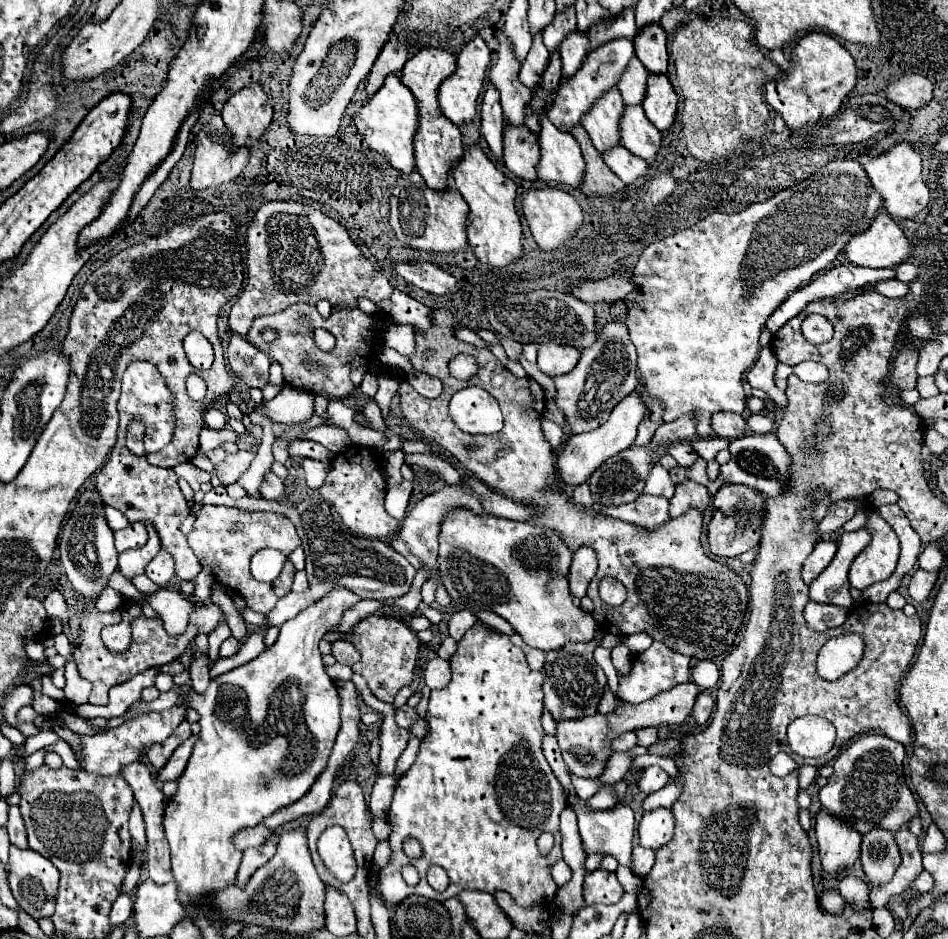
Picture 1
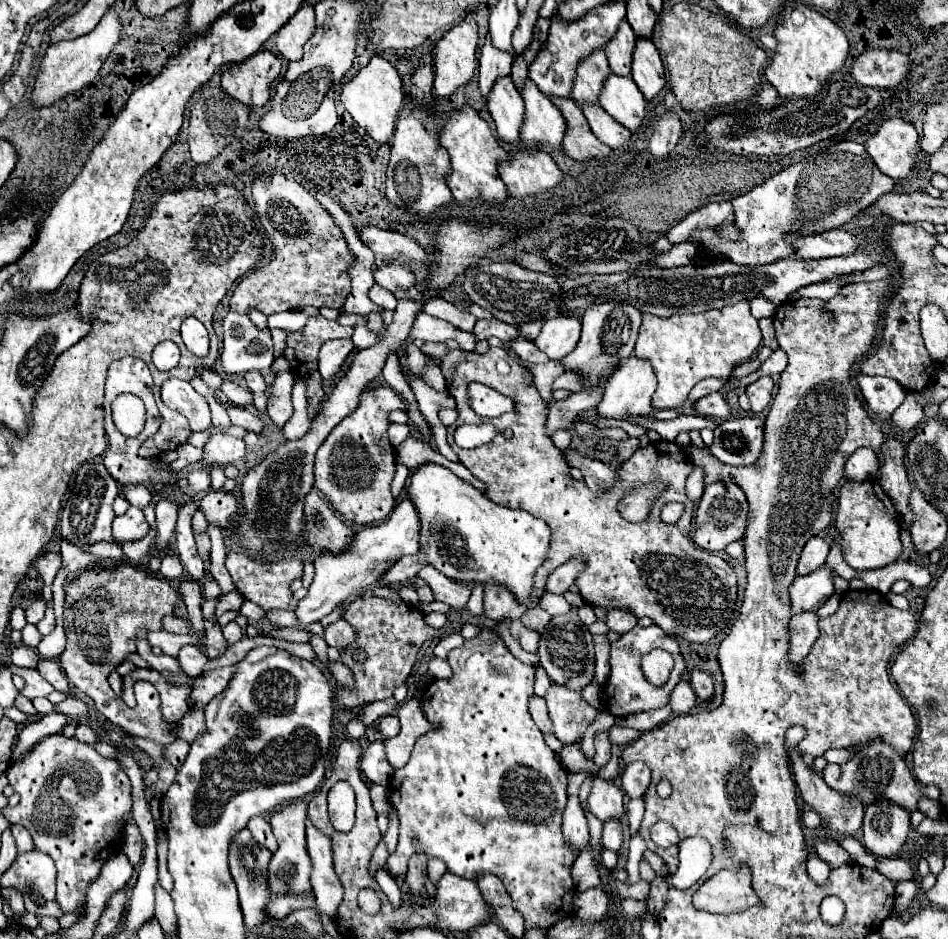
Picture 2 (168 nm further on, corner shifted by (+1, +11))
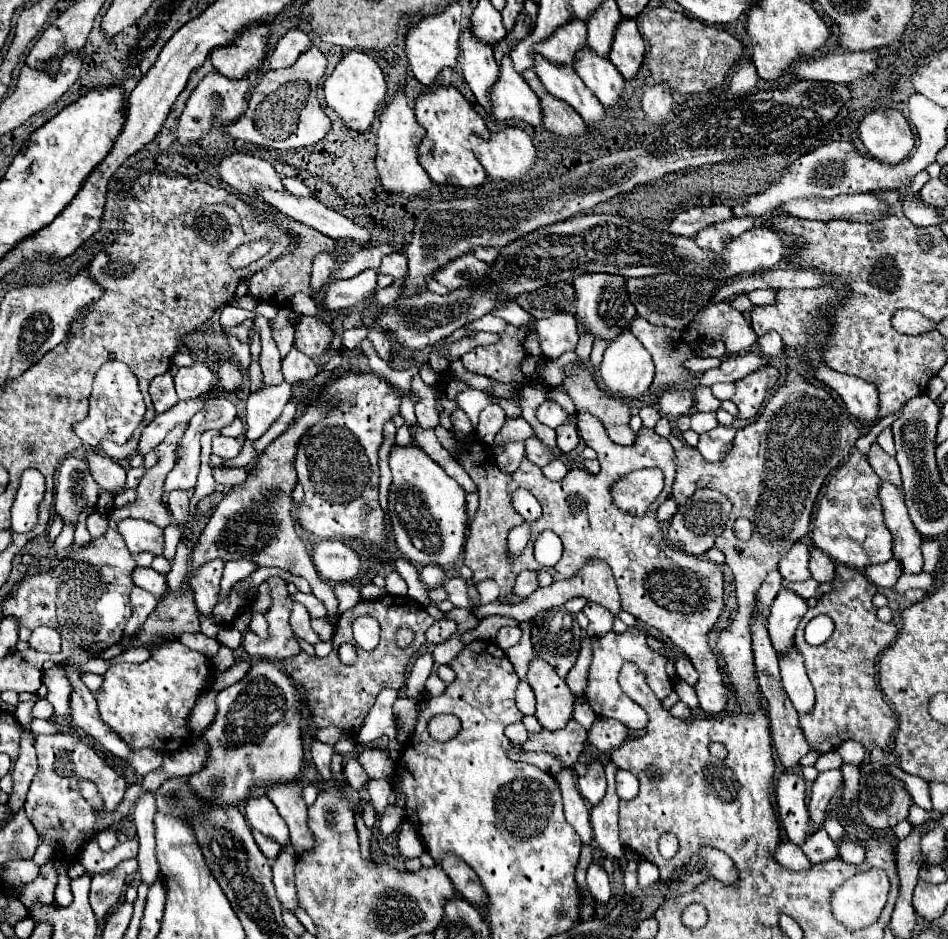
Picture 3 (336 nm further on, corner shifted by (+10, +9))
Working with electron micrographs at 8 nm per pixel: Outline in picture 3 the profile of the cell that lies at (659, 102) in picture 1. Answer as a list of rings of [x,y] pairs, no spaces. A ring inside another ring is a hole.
[[[623,18],[615,28],[609,60],[617,66],[617,70],[623,74],[623,78],[631,80],[641,66],[643,54],[645,54],[645,44],[639,36],[635,20]]]

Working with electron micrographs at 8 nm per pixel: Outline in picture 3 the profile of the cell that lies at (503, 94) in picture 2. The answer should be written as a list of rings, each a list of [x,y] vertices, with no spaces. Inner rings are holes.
[[[467,26],[461,32],[459,48],[463,56],[463,78],[467,80],[469,88],[473,90],[477,102],[487,112],[491,112],[487,88],[491,88],[491,84],[499,76],[499,66],[493,58],[493,48],[491,44],[475,38],[475,34],[471,32],[471,26]]]

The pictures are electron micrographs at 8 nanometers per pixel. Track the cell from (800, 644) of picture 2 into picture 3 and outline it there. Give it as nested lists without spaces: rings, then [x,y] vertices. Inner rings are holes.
[[[793,648],[789,654],[779,658],[781,664],[781,676],[783,676],[783,686],[787,690],[787,696],[793,704],[793,708],[799,714],[807,714],[815,706],[815,692],[813,686],[807,678],[805,666],[803,666],[803,656],[799,654],[797,648]]]

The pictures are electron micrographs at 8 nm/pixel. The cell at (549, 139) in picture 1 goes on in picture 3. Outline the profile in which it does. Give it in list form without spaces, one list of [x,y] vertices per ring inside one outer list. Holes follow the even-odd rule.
[[[509,56],[499,62],[499,78],[489,88],[489,98],[493,116],[501,122],[511,118],[519,118],[531,126],[541,126],[543,122],[539,98],[535,98],[525,78],[511,66]]]

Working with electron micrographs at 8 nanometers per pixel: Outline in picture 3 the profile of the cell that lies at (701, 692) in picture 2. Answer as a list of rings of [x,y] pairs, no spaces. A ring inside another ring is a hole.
[[[685,656],[677,658],[675,668],[677,668],[677,676],[679,676],[681,680],[685,680],[685,682],[691,684],[691,686],[697,684],[697,670],[695,670],[693,664],[689,662],[689,658],[685,658]]]

